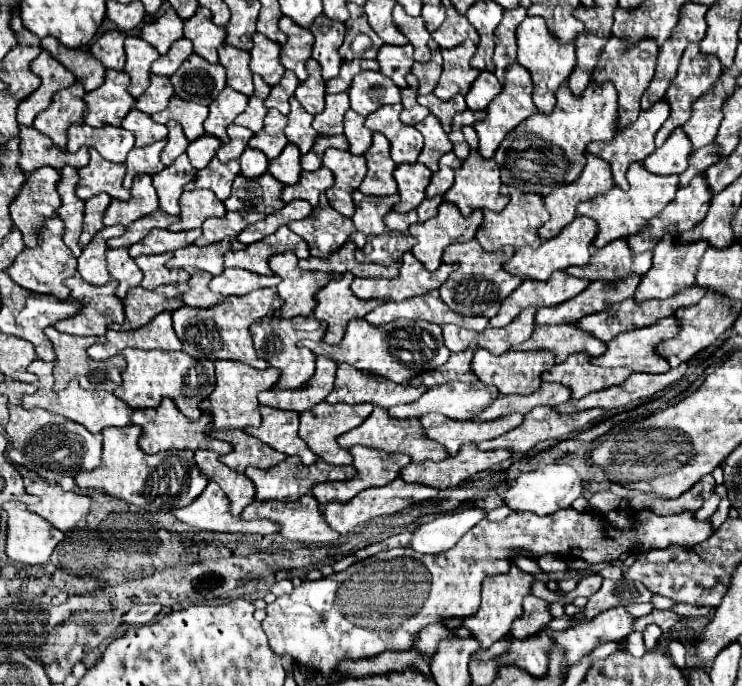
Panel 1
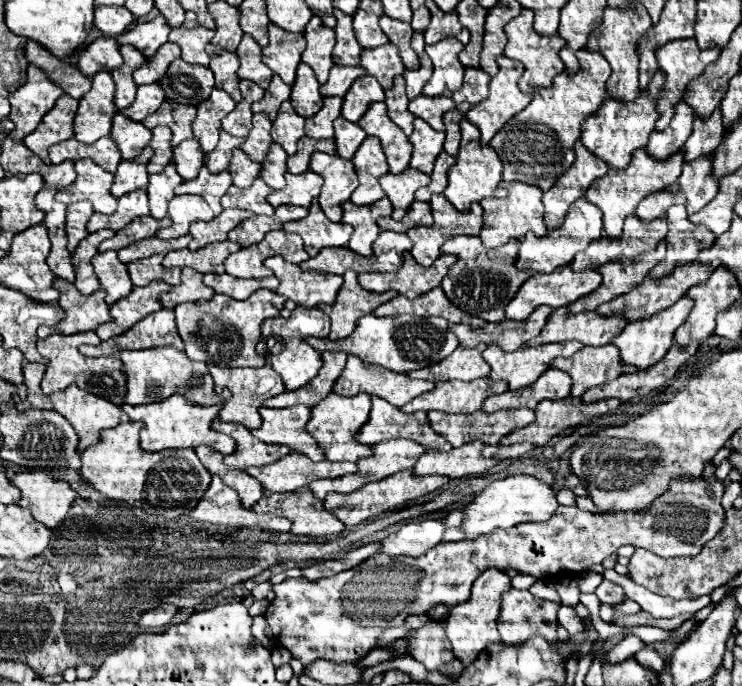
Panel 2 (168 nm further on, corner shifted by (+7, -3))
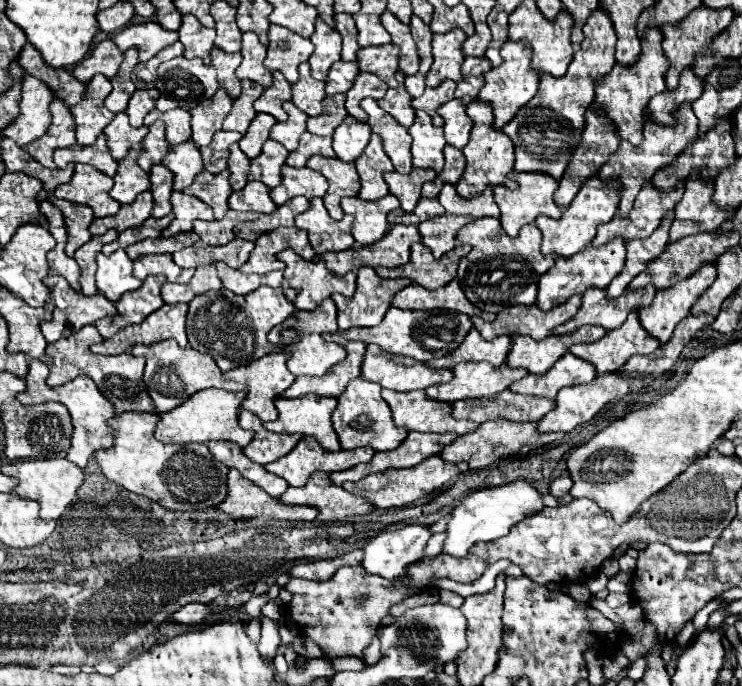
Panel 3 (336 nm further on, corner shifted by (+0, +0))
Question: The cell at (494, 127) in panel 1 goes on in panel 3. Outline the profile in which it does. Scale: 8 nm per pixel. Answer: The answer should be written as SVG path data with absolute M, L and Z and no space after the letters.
M506 41L500 49L502 55L502 65L492 67L488 73L484 73L484 87L480 89L478 99L488 101L494 109L494 129L502 129L514 115L516 111L526 105L538 89L538 71L530 67L530 45L526 41Z

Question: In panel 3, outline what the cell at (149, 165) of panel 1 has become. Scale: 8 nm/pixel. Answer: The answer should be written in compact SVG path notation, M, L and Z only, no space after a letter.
M132 145L128 155L118 161L118 171L114 175L114 187L110 189L110 197L122 205L132 203L138 193L148 191L148 173L138 167L138 155L140 145Z

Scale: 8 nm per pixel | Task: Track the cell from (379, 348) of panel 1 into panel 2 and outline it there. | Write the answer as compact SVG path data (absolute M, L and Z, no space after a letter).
M369 314L357 320L355 330L345 340L331 342L327 338L309 338L307 344L313 346L317 352L331 350L331 352L353 354L367 364L377 364L397 374L407 374L411 370L437 364L459 346L457 338L447 330L445 318L417 318L409 314L401 314L397 318L377 318Z

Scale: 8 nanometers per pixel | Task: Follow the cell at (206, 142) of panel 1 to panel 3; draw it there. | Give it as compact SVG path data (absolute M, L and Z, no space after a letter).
M188 141L184 145L178 145L176 149L170 149L168 157L164 157L164 165L174 173L172 189L182 191L202 171L200 151L198 151L198 147L192 141Z

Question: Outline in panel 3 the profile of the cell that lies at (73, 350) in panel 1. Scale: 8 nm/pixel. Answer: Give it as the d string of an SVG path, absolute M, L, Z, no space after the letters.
M92 325L82 327L80 331L76 331L70 337L64 337L52 345L46 347L46 355L50 355L54 359L54 367L50 369L48 375L48 385L50 387L58 387L74 377L88 375L100 389L100 393L114 405L116 413L122 411L152 411L154 403L148 395L148 389L144 389L144 381L142 381L142 371L144 371L144 357L134 357L130 353L122 353L122 355L114 355L114 357L106 357L106 355L92 355L90 346L103 341L103 337L96 333L96 329Z

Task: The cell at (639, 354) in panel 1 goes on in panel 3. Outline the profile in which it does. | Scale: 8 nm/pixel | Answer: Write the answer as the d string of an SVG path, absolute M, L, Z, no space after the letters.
M706 263L702 265L698 271L694 271L690 277L686 277L684 281L678 281L676 285L668 287L668 289L660 289L654 297L654 301L648 307L642 307L638 311L640 315L640 323L644 325L644 329L654 335L656 339L660 339L660 343L668 341L668 337L672 335L672 329L690 313L690 307L694 305L694 301L700 297L700 293L704 289L708 289L708 285L712 285L712 281L716 279L716 263Z

